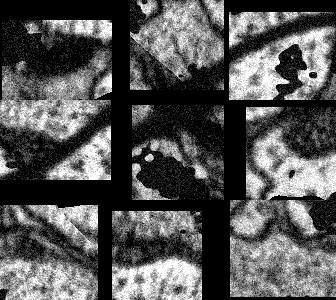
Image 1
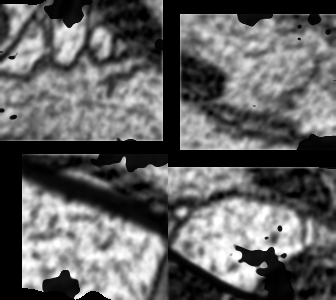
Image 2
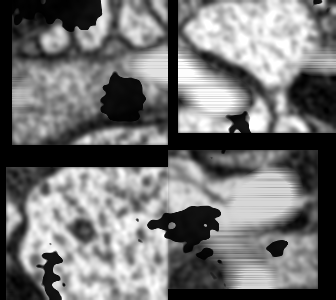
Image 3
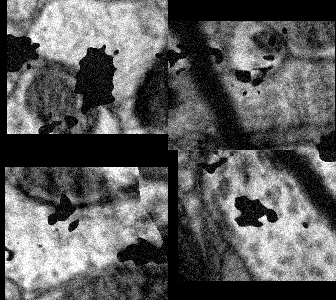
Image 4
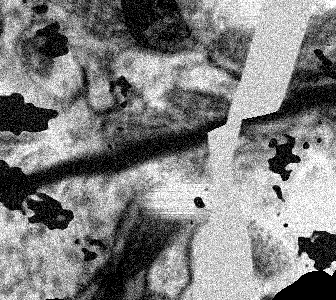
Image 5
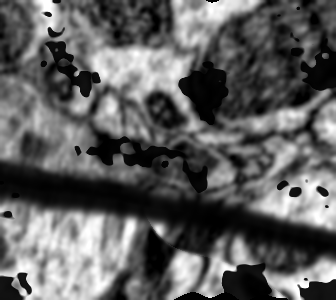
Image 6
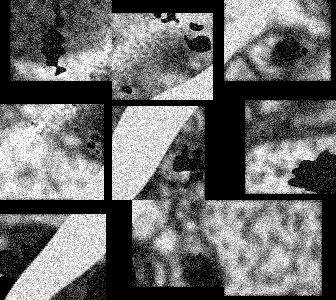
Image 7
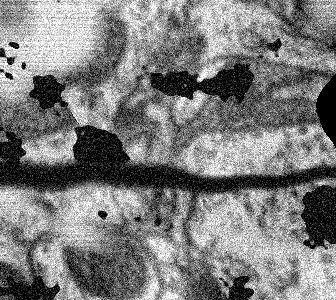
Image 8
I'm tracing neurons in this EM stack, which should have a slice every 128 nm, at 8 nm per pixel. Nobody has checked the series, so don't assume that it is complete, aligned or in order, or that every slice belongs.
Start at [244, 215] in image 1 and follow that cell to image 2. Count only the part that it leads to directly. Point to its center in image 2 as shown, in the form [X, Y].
[24, 56]

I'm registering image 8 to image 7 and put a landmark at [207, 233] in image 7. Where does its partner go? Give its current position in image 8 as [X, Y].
[197, 238]

